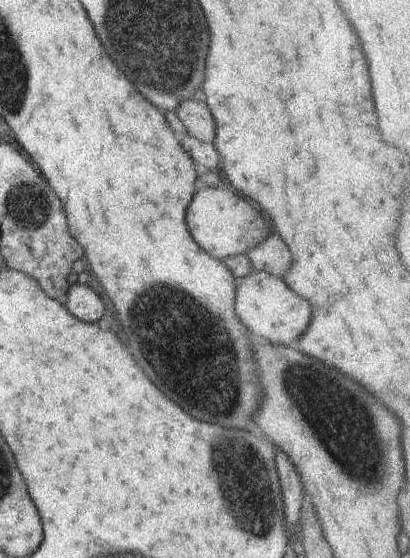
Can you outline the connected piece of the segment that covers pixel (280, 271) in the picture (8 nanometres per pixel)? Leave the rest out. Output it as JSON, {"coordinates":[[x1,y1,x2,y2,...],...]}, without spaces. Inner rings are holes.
{"coordinates":[[272,235,272,237,260,241,258,245,254,245,248,256,254,270,279,278,284,277,286,269,290,269,290,265,292,265,292,253,278,235]]}

